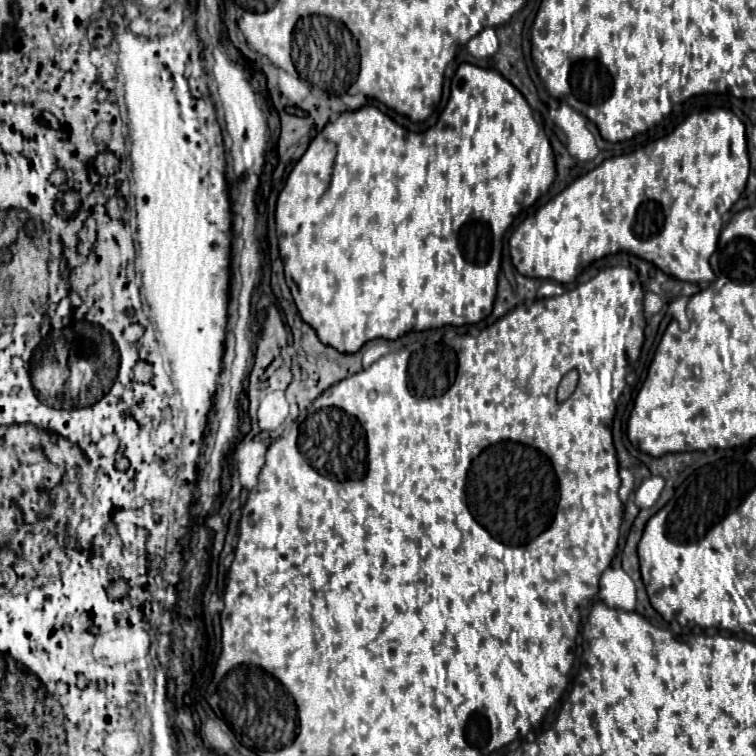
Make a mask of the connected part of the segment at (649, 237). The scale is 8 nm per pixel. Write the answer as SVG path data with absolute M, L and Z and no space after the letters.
M712 110L712 112L704 112L704 114L692 114L688 116L680 126L676 126L668 136L632 152L626 156L618 156L618 158L610 158L604 160L598 168L594 168L592 172L584 174L582 178L574 180L566 190L562 190L556 198L552 198L546 206L542 206L534 216L528 216L524 222L518 224L518 228L512 232L510 236L510 258L512 264L516 266L516 270L528 278L542 278L542 280L554 280L560 284L572 284L576 280L576 276L580 274L580 270L584 270L588 264L592 264L598 258L604 258L608 254L618 254L618 252L628 252L634 254L646 262L652 262L654 266L658 266L664 274L674 276L678 280L684 282L712 282L716 276L708 264L710 256L716 250L718 244L718 236L722 230L722 216L724 212L728 212L734 202L740 198L746 180L748 180L748 172L750 172L750 162L748 162L748 150L746 150L746 132L744 132L744 124L730 112L730 110Z

